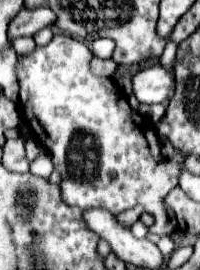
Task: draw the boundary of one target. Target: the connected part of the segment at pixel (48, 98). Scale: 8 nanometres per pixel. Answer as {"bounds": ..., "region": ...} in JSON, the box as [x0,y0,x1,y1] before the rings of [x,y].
{"bounds":[16,33,182,235],"region":[[[56,33],[48,47],[36,47],[32,55],[20,57],[16,73],[20,81],[20,103],[24,105],[24,117],[38,143],[48,149],[54,171],[58,171],[62,177],[60,191],[68,205],[78,205],[80,209],[102,207],[114,215],[142,205],[154,217],[154,225],[148,231],[156,235],[170,235],[178,229],[178,225],[172,217],[172,211],[164,207],[164,197],[172,187],[178,185],[182,165],[160,155],[160,139],[156,137],[154,127],[148,125],[152,121],[130,107],[110,77],[92,75],[88,69],[90,59],[90,47],[64,33]]]}

